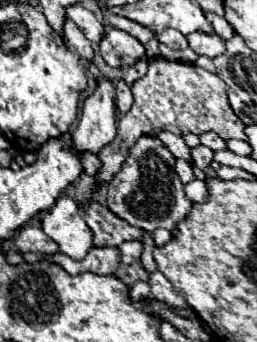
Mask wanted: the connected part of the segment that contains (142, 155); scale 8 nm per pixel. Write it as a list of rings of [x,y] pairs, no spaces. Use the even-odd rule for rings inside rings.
[[[143,135],[129,149],[129,157],[123,161],[121,171],[107,183],[107,187],[107,207],[129,225],[141,227],[145,231],[155,231],[159,227],[173,231],[193,207],[183,191],[181,179],[175,173],[173,153],[155,135]]]

